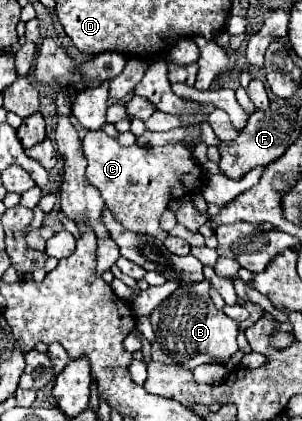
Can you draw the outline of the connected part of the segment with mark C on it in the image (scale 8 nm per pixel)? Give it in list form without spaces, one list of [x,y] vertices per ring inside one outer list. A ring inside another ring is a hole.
[[[89,131],[83,139],[87,157],[87,181],[101,191],[105,205],[125,229],[147,233],[165,239],[167,233],[159,227],[159,217],[171,199],[193,195],[203,183],[203,169],[191,157],[191,147],[185,143],[169,143],[163,147],[123,147],[103,131]]]

